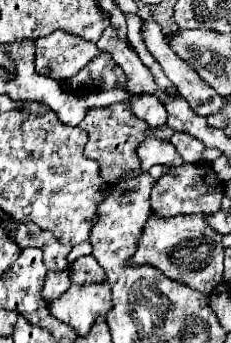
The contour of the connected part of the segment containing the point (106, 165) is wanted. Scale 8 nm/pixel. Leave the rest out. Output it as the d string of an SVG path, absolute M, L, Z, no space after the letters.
M117 102L105 108L91 108L83 122L79 124L87 132L87 146L85 146L85 156L93 158L101 166L101 176L107 178L111 184L119 182L119 174L139 174L139 158L137 158L137 148L139 144L149 138L149 136L161 136L163 140L171 140L173 128L161 126L161 128L151 128L147 122L139 120L131 112L129 102Z

